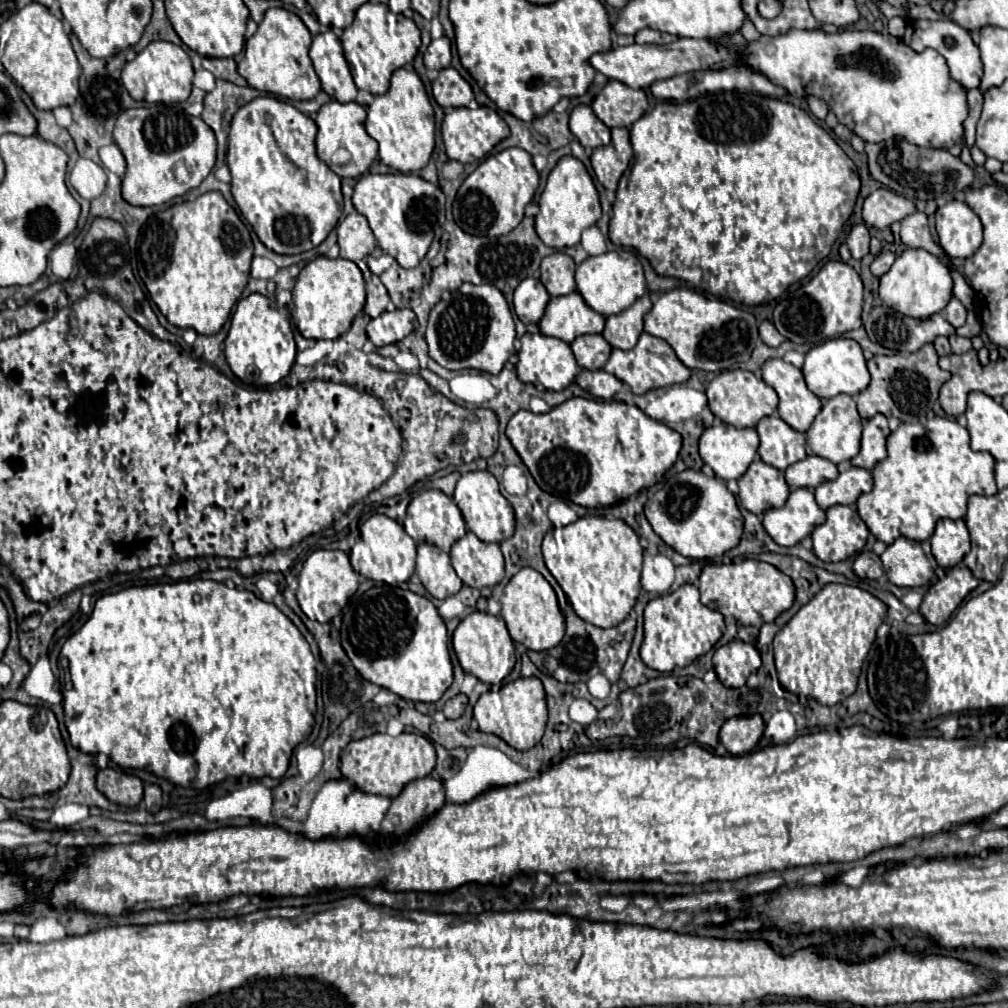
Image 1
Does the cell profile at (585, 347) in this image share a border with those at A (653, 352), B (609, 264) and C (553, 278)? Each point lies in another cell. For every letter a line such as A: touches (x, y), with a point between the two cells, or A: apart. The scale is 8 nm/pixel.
A: touches (607, 358)
B: apart
C: apart

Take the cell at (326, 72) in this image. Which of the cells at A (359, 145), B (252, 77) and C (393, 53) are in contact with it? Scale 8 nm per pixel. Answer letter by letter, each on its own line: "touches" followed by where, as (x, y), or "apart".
A: touches (342, 101)
B: touches (312, 64)
C: touches (347, 63)

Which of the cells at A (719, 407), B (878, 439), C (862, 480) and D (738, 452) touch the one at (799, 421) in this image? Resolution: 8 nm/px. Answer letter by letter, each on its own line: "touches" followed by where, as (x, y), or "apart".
A: touches (775, 392)
B: apart
C: apart
D: apart

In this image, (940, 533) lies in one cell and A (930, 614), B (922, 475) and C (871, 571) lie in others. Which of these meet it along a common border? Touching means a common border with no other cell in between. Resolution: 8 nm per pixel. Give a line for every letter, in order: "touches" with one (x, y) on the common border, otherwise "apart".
A: touches (953, 566)
B: touches (941, 518)
C: apart

